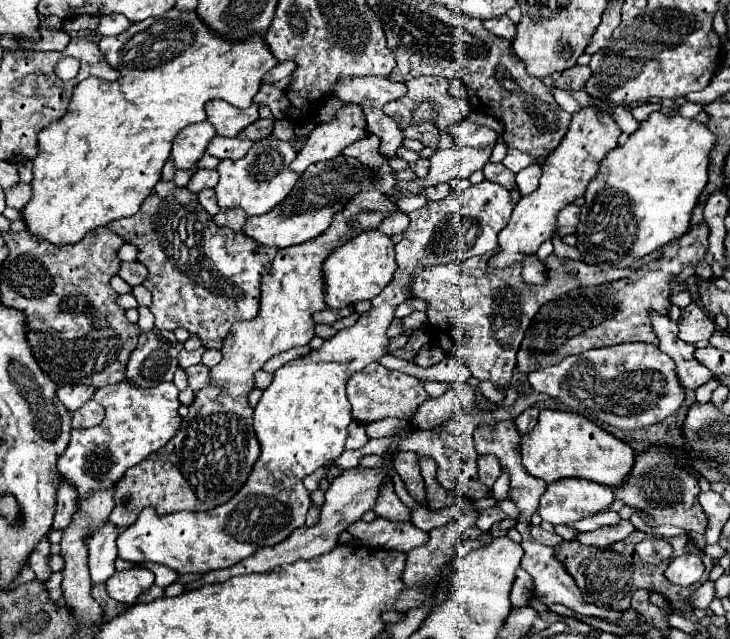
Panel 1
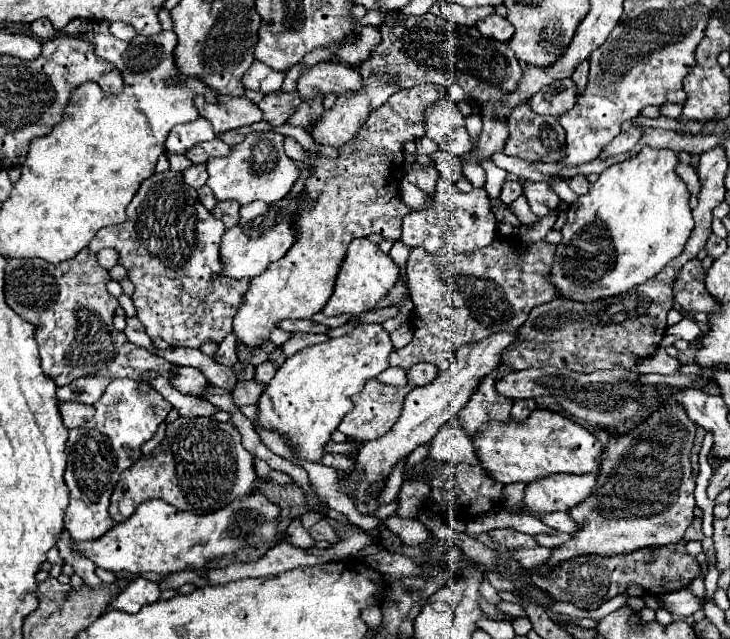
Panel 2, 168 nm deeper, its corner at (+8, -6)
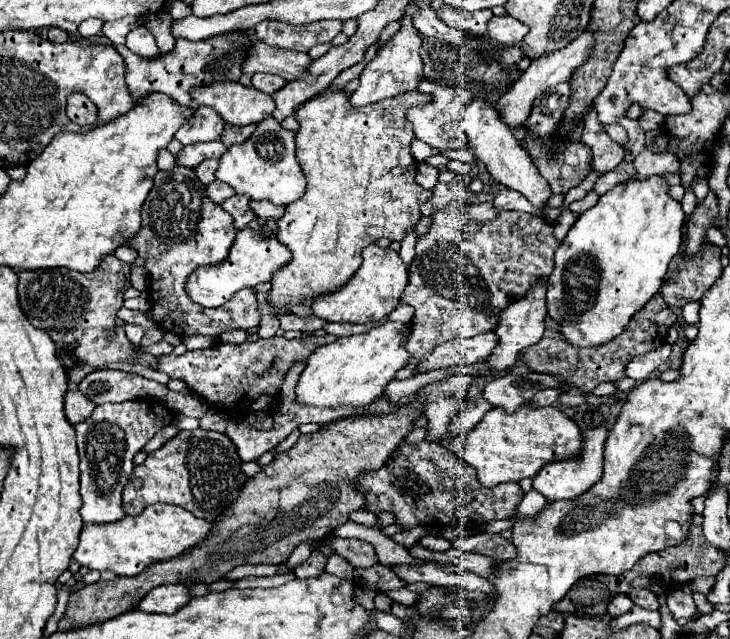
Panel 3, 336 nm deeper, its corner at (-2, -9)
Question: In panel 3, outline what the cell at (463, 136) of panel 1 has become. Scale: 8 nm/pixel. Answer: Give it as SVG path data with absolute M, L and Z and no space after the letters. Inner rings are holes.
M430 80L420 82L420 92L432 96L432 104L426 104L422 108L410 108L408 110L408 120L414 124L414 134L422 142L438 148L440 152L444 150L458 150L458 148L468 148L468 138L464 130L460 128L460 118L462 110L466 108L468 102L472 102L472 92L462 86L440 86Z

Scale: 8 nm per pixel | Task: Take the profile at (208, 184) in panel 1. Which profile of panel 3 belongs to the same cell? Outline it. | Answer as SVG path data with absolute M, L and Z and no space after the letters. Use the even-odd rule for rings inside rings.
M204 160L202 164L198 164L194 168L194 172L196 172L196 176L202 184L210 184L210 182L216 180L216 176L214 176L216 168L218 168L218 160Z

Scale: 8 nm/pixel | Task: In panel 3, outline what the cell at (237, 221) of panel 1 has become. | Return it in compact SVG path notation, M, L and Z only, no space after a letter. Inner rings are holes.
M232 196L232 198L228 198L224 204L222 204L222 208L234 218L234 226L238 228L238 230L242 230L250 220L254 220L254 210L250 208L250 200L248 200L248 196Z

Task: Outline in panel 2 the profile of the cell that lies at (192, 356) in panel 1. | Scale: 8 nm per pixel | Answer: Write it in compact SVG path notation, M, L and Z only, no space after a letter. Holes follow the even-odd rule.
M82 249L74 259L58 265L44 259L8 259L6 303L36 327L42 369L58 387L88 375L140 381L148 371L172 369L172 363L132 345L122 331L114 329L112 319L118 301L114 303L114 297L106 291L108 281L108 269L100 267L96 253L90 249Z

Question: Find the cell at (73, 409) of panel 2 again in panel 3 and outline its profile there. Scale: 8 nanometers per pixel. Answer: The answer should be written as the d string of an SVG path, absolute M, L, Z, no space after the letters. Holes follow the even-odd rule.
M70 390L64 398L64 410L70 424L80 424L88 416L92 416L92 412L96 410L96 404L92 404L92 400L88 400L78 390Z

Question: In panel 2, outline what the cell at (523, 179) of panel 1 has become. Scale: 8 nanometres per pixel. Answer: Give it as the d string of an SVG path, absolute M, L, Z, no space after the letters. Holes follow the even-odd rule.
M506 181L502 185L502 191L500 191L500 199L504 203L512 203L516 201L518 197L522 195L522 187L520 187L520 181Z

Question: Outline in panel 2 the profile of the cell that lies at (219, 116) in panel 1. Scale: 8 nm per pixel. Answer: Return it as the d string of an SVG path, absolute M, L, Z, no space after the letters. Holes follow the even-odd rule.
M218 95L220 101L208 103L202 97L196 97L196 107L204 119L208 119L216 133L232 131L244 125L252 125L262 121L262 111L256 103L246 97L230 97Z

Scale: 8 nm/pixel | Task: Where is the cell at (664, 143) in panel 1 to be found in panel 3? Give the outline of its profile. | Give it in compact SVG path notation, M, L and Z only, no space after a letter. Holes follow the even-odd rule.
M648 176L644 180L628 180L628 182L620 182L616 184L610 192L602 194L600 200L596 202L596 206L592 206L590 210L586 210L584 214L580 214L580 218L574 222L574 226L570 228L570 232L566 234L564 242L560 244L560 248L556 250L556 266L546 282L548 286L548 292L546 292L546 300L548 300L548 314L560 324L560 332L566 336L566 340L574 346L598 346L598 344L604 344L608 340L612 340L614 336L618 336L624 326L630 322L630 318L640 310L640 306L644 306L662 286L664 282L664 274L668 272L668 264L672 262L672 258L680 252L680 246L684 242L684 220L686 220L686 214L682 210L682 204L678 200L674 200L670 194L670 184L666 182L664 176Z

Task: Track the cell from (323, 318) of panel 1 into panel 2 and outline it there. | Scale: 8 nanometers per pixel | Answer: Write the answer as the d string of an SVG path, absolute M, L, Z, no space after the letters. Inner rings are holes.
M296 319L296 321L280 321L280 329L284 331L302 331L302 333L326 333L326 325L314 323L312 319Z

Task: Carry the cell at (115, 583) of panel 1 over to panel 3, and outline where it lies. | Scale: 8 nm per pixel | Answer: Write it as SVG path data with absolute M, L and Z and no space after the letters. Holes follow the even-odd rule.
M162 584L152 588L144 600L140 600L138 608L142 612L160 612L160 614L174 614L190 600L188 586L184 584Z

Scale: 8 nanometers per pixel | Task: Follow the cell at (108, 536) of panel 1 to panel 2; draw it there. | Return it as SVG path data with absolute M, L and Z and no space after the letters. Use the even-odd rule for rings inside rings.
M114 379L100 401L94 403L94 417L86 425L72 429L66 443L68 467L66 485L70 489L70 505L66 511L66 529L76 541L92 541L102 537L114 519L108 513L110 495L118 483L118 475L132 467L140 457L140 445L154 437L158 425L172 411L172 405L148 383L132 379Z

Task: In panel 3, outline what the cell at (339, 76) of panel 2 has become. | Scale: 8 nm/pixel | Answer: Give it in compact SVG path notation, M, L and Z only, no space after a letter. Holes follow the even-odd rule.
M258 42L252 48L252 56L248 64L244 64L244 86L250 86L250 78L254 72L272 73L282 76L287 82L306 78L312 58L302 52L280 52L276 48L268 48L266 44Z

